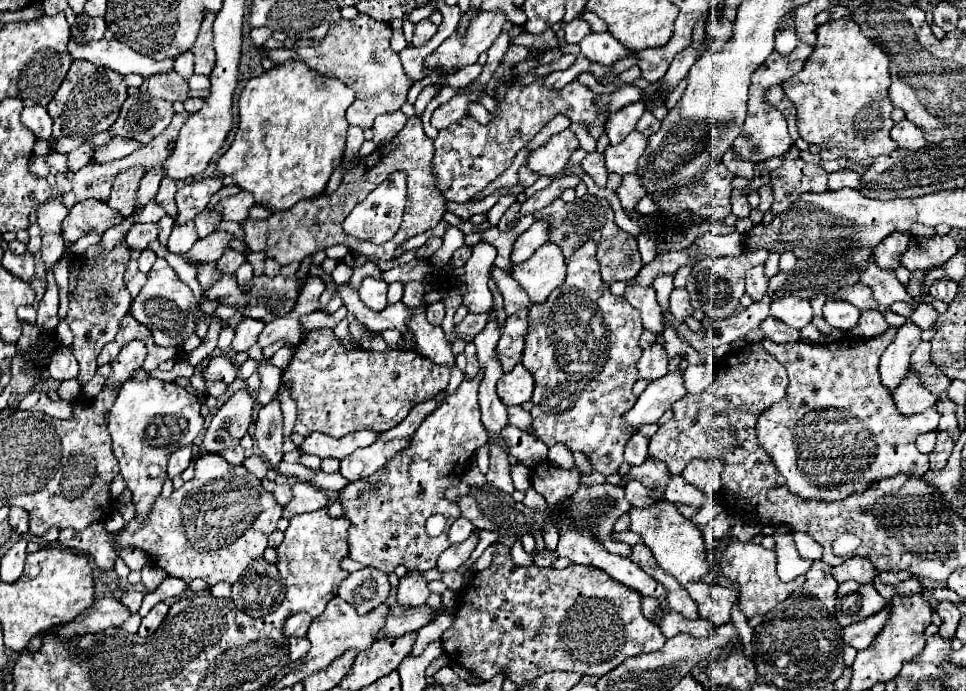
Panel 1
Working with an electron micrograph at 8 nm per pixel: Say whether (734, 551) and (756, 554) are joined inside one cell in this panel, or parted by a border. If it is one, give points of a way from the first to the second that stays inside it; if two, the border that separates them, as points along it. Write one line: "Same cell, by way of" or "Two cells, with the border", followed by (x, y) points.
Same cell, by way of (745, 554)

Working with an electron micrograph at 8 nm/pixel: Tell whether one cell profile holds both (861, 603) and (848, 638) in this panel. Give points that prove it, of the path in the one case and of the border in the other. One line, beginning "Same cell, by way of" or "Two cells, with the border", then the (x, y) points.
Two cells, with the border (842, 627), (865, 620), (869, 616), (874, 616), (882, 612), (888, 605)

